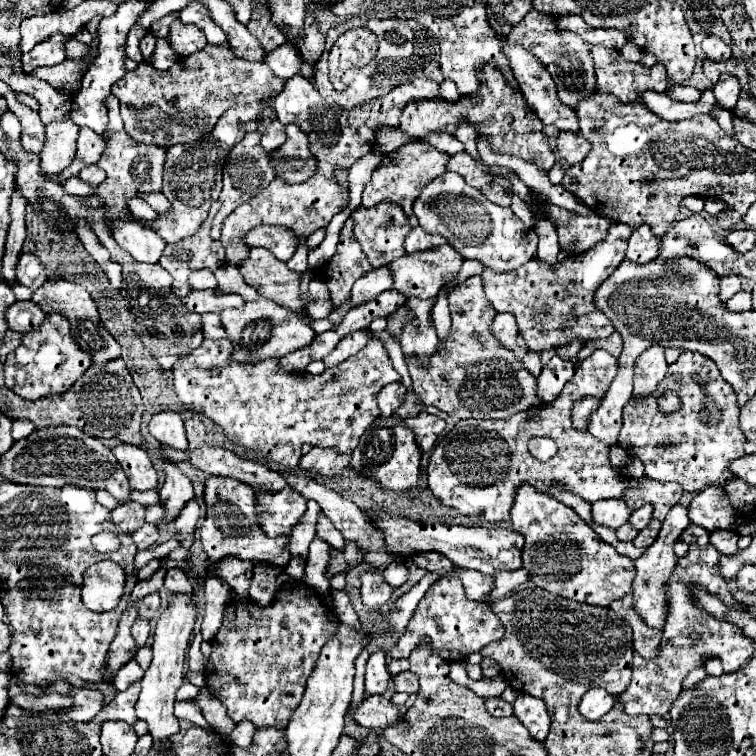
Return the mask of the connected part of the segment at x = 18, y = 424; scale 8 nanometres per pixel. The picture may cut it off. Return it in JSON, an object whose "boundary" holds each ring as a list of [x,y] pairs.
{"boundary":[[[25,418],[13,420],[13,440],[21,440],[29,436],[33,430],[35,430],[35,424],[31,420],[25,420]]]}

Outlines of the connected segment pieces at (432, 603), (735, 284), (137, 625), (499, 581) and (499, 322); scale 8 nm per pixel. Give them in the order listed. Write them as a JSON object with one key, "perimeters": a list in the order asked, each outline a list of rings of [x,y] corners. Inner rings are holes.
{"perimeters":[[[[443,576],[439,578],[419,602],[413,618],[407,624],[405,634],[399,642],[391,648],[391,658],[409,658],[409,654],[425,640],[429,642],[431,650],[447,662],[465,660],[469,654],[479,652],[483,646],[501,640],[505,628],[501,620],[491,612],[489,604],[475,604],[467,600],[463,584],[457,576]]],[[[725,276],[721,278],[721,300],[727,302],[735,292],[741,290],[741,280],[735,276]]],[[[137,618],[137,620],[133,622],[133,626],[131,626],[131,636],[135,638],[135,642],[137,642],[139,646],[145,646],[145,640],[147,640],[147,636],[149,636],[149,622]]],[[[519,568],[519,570],[513,570],[513,572],[499,572],[495,576],[495,588],[491,592],[491,600],[489,602],[495,602],[497,598],[505,598],[513,590],[517,590],[519,586],[529,582],[529,578],[531,576],[529,576],[529,572],[525,568]]],[[[507,312],[497,314],[495,324],[493,324],[493,332],[501,342],[505,342],[511,350],[515,350],[515,356],[519,356],[519,358],[525,356],[527,344],[517,328],[517,320],[513,314],[507,314]]]]}

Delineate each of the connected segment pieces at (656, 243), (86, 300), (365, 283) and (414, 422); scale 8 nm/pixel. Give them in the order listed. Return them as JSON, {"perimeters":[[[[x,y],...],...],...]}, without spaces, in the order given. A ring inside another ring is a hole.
{"perimeters":[[[[639,226],[633,230],[629,238],[625,256],[637,264],[645,264],[659,256],[659,248],[661,248],[661,236],[655,236],[649,226]]],[[[47,280],[39,290],[35,290],[33,300],[39,306],[49,306],[49,312],[59,312],[69,320],[75,342],[83,350],[93,354],[93,364],[105,364],[107,360],[121,356],[121,346],[115,342],[115,338],[103,326],[97,306],[95,306],[95,300],[89,296],[89,292],[83,286],[69,282],[69,280]]],[[[387,266],[381,268],[373,268],[367,276],[361,276],[355,286],[353,286],[353,294],[351,294],[351,302],[353,306],[359,306],[367,300],[373,300],[379,292],[389,290],[393,286],[393,274]]],[[[423,410],[419,416],[407,420],[407,426],[415,432],[415,436],[417,436],[419,446],[423,448],[423,452],[429,452],[429,450],[435,446],[439,434],[443,432],[445,420],[439,418],[439,416],[427,414],[427,412]]]]}

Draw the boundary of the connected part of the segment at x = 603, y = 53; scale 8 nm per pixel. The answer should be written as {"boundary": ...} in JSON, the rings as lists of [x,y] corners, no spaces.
{"boundary":[[[593,46],[593,62],[597,74],[597,92],[615,94],[623,102],[637,100],[645,90],[667,90],[667,70],[663,64],[645,68],[639,62],[623,60],[621,52],[613,48]]]}

